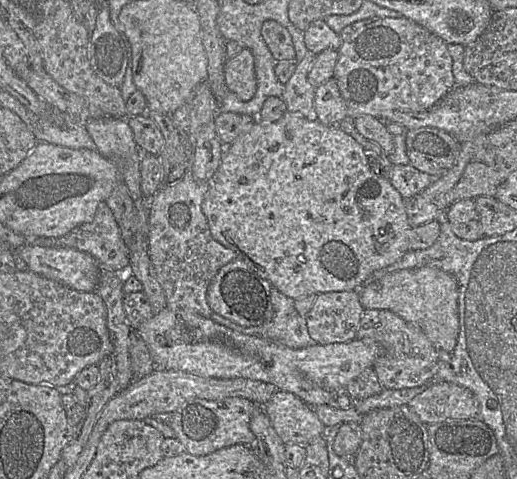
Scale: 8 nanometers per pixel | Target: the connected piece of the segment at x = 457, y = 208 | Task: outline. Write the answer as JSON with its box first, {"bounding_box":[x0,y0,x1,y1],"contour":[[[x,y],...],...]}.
{"bounding_box":[444,200,484,241],"contour":[[[459,200],[452,204],[444,215],[453,233],[460,239],[475,241],[484,236],[474,200]]]}

